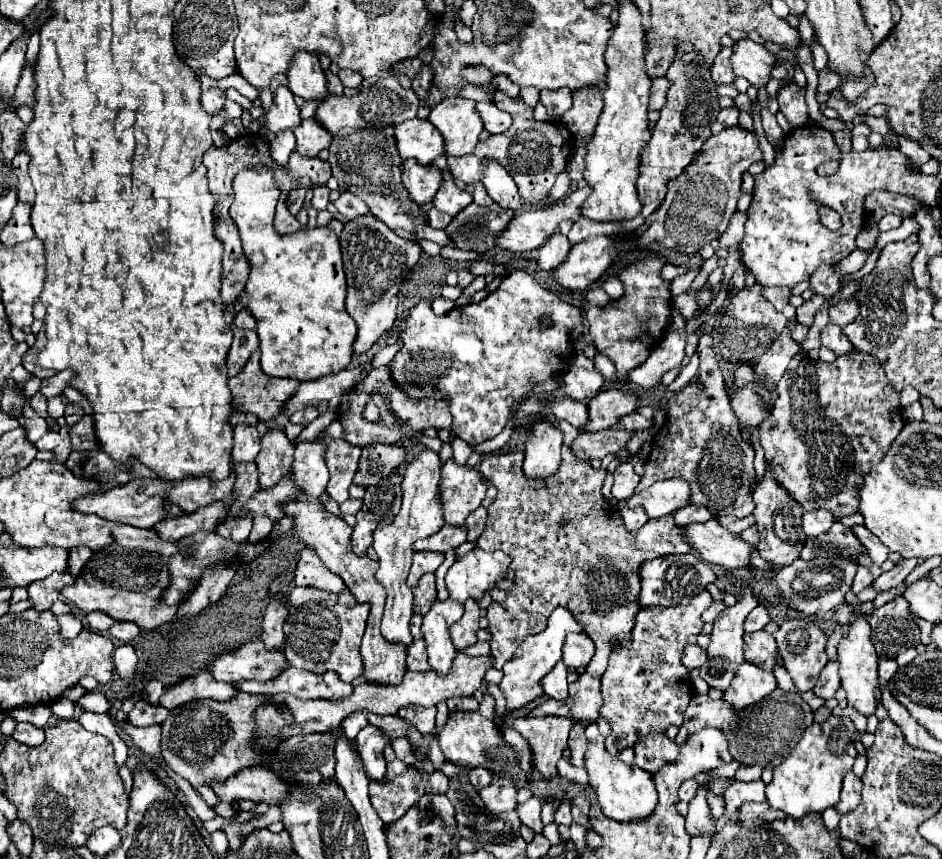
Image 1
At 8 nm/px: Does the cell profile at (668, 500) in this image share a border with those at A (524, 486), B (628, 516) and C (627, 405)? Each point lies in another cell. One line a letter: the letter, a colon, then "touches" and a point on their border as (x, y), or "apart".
A: touches (660, 517)
B: touches (634, 507)
C: apart

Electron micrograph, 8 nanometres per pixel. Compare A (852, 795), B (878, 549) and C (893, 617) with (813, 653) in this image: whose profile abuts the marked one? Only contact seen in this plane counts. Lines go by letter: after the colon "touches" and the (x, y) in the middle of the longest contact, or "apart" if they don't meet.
A: apart
B: apart
C: apart

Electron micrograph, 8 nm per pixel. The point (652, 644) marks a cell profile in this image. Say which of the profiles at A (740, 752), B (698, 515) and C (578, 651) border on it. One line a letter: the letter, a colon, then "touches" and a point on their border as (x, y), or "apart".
A: touches (685, 709)
B: apart
C: apart

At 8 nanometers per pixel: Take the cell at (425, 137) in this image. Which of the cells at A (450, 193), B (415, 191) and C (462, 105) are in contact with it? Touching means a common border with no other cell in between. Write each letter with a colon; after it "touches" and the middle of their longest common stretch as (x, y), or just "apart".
A: apart
B: touches (417, 162)
C: touches (439, 133)

